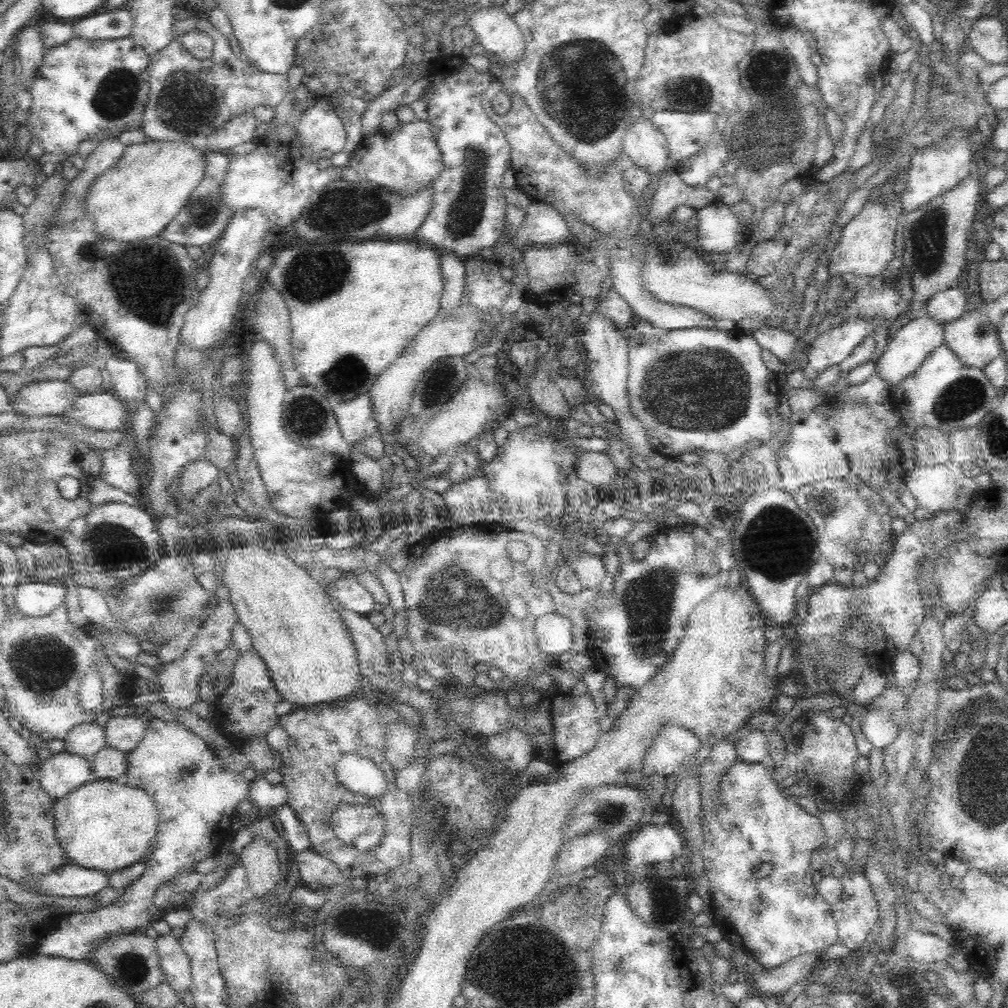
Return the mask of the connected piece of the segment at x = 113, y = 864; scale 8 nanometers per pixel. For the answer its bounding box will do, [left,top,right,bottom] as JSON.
[53,779,160,873]

